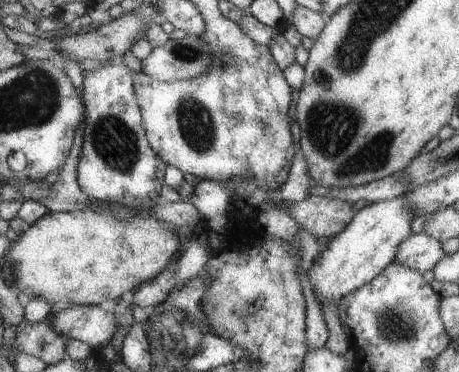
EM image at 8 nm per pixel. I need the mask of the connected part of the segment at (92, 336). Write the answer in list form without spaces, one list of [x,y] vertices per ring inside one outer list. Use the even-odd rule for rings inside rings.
[[[75,305],[47,316],[52,329],[67,338],[85,342],[92,348],[111,342],[117,330],[114,314],[98,305]]]

